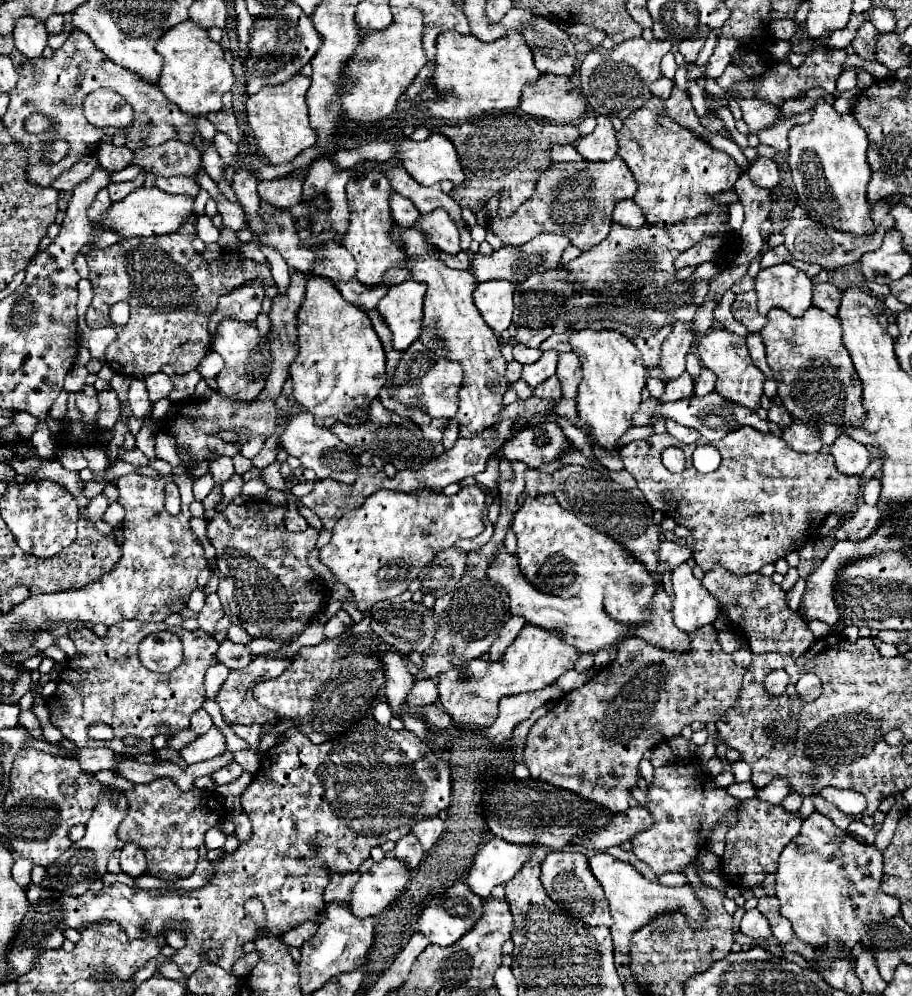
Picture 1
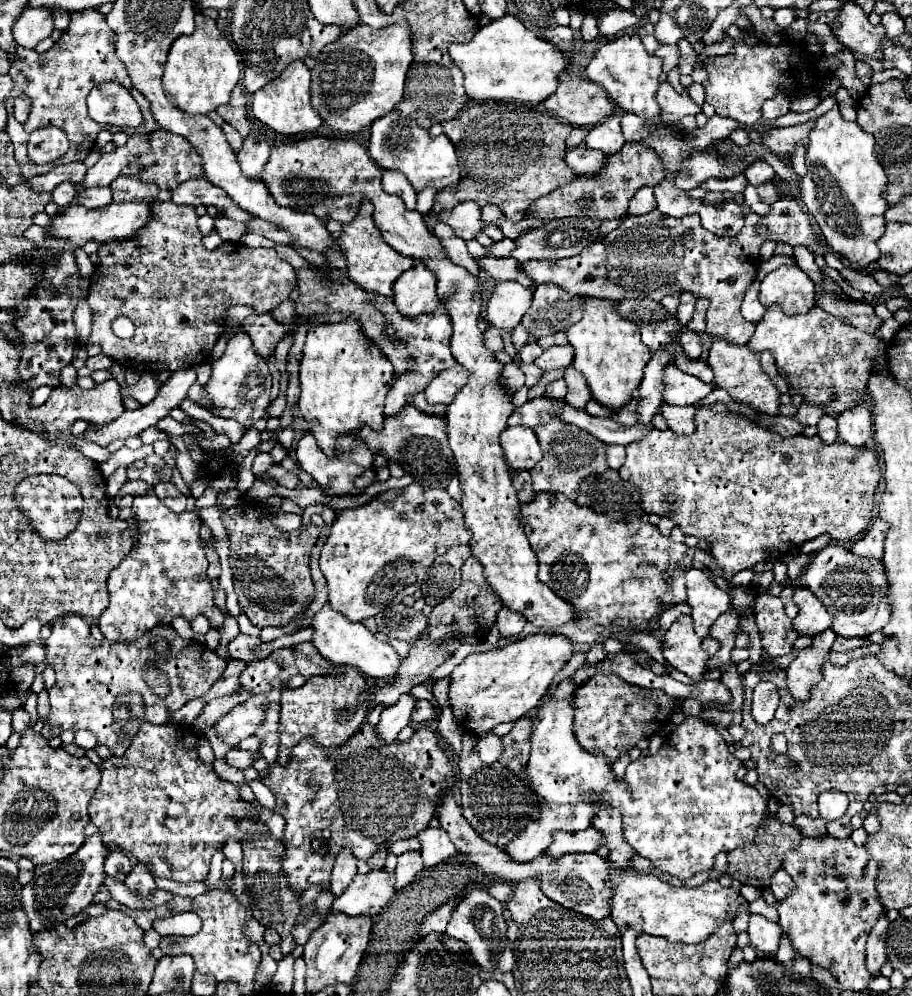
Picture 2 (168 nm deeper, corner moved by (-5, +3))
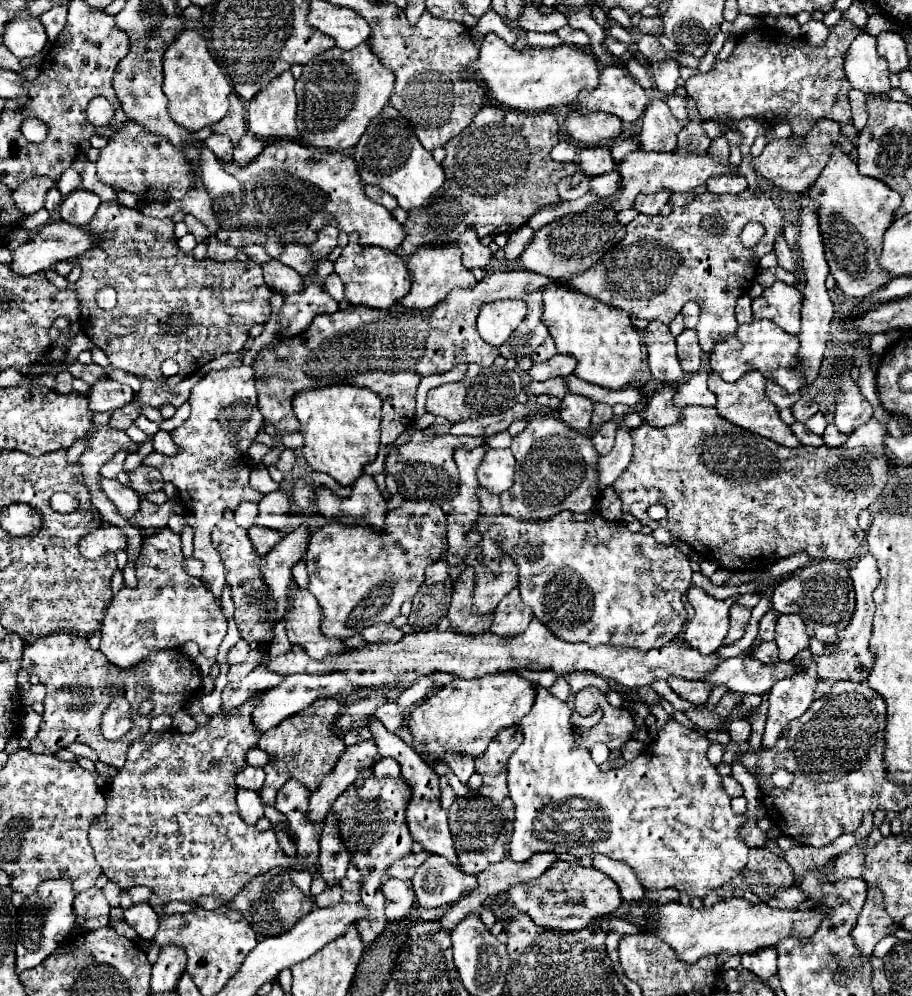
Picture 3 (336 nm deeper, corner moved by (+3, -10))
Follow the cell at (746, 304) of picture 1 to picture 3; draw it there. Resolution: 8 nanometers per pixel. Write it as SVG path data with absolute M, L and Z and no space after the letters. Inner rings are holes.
M742 294L738 298L738 304L736 304L736 320L738 324L750 324L752 322L752 308L750 308L750 296L748 294Z

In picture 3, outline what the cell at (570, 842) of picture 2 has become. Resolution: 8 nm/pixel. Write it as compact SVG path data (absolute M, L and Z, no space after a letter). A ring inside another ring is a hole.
M538 852L536 856L528 858L526 862L512 862L512 860L506 858L506 860L498 862L498 864L488 866L484 872L480 872L480 876L476 876L476 878L478 878L476 890L472 890L472 892L468 892L466 896L462 896L456 904L450 904L450 906L446 908L446 914L438 920L438 924L440 924L442 928L452 930L464 916L468 916L468 914L472 914L472 912L478 912L478 908L480 908L482 904L486 904L488 900L492 900L492 898L496 898L498 894L506 892L508 886L512 886L512 884L516 884L516 882L522 882L522 880L536 880L536 878L540 878L556 860L558 860L558 854Z

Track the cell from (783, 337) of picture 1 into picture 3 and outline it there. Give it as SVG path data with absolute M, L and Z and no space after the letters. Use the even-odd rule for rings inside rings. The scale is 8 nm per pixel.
M760 320L760 322L752 322L752 324L742 324L742 326L738 326L734 336L722 338L710 354L710 366L726 382L736 382L742 374L746 374L750 370L758 370L758 372L762 372L764 378L774 380L786 392L794 394L796 390L806 386L804 376L800 376L800 360L796 360L798 348L800 348L800 342L796 340L794 334L784 332L770 320Z

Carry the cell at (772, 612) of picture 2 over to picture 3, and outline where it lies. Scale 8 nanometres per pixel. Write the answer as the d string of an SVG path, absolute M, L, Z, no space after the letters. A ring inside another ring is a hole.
M760 642L760 644L756 644L752 656L756 656L756 660L760 660L762 664L780 662L780 656L776 652L776 642Z

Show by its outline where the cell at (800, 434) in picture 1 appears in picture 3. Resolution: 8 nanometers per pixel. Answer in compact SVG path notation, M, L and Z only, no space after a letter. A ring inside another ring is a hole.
M828 424L826 430L824 430L824 434L822 434L822 440L824 440L824 446L838 448L838 446L842 446L848 440L848 434L840 434L834 424Z

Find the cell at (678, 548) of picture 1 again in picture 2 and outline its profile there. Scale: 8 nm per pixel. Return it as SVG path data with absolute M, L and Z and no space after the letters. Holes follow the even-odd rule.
M538 493L530 503L520 505L520 523L540 563L538 579L558 597L572 603L578 613L584 613L584 627L580 627L584 631L592 625L656 629L660 611L686 601L684 573L694 567L694 549L664 537L648 519L612 521L592 507L576 505L562 493Z

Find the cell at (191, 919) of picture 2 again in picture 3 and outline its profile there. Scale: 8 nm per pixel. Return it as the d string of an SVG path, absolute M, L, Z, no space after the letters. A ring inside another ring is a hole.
M148 902L134 904L124 910L124 920L138 932L142 940L152 940L158 928L158 914Z

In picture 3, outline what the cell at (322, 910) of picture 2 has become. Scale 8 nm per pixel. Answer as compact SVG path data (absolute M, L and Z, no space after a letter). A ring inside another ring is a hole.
M334 884L334 886L328 886L320 896L316 896L316 906L318 908L326 908L326 906L332 906L332 904L338 904L338 902L358 902L360 896L358 894L352 894L352 892L346 892L340 884Z

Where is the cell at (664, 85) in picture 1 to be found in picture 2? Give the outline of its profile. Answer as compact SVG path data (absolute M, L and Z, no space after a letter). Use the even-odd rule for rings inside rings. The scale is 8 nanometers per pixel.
M660 83L656 91L656 101L660 105L660 113L666 117L666 123L678 123L684 115L698 115L702 108L688 95L676 93L670 83Z

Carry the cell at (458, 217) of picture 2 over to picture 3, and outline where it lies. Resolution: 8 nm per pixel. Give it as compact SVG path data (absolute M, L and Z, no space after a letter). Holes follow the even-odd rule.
M470 228L456 240L456 246L462 250L462 262L466 268L484 268L492 260L492 252L488 246L480 242L480 236L476 236L476 230Z

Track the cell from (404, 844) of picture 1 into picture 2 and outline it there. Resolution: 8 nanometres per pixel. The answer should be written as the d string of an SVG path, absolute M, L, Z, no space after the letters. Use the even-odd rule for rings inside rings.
M412 851L412 853L404 853L398 857L398 865L396 865L396 889L404 889L406 885L410 885L414 881L414 877L422 871L422 859L420 859L420 853L418 851Z

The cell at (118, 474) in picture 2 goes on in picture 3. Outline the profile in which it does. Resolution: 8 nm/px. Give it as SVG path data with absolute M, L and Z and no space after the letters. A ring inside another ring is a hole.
M120 452L112 458L112 462L106 462L106 466L100 470L100 474L104 474L106 478L116 478L120 472L122 472L122 464L124 464L124 458L126 458L128 452Z

